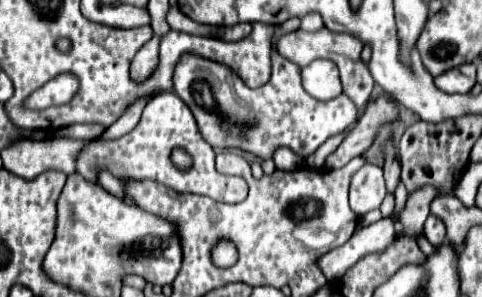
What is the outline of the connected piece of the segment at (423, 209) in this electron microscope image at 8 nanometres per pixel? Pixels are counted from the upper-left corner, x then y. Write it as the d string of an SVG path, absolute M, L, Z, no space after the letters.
M423 186L418 194L410 194L404 212L400 214L400 222L404 226L404 236L418 240L424 234L424 222L430 216L430 204L436 196L433 186Z

